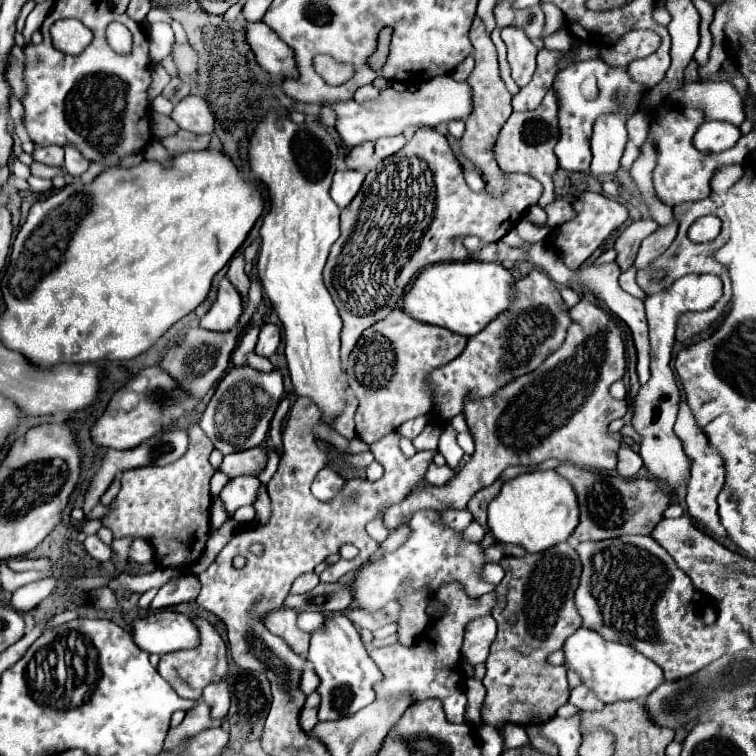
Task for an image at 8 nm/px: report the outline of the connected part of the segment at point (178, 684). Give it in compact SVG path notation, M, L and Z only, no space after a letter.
M192 618L194 624L198 627L200 633L200 647L190 649L190 651L174 651L166 653L160 657L158 661L158 673L174 687L174 691L186 699L200 699L202 689L212 683L212 681L220 681L222 677L226 677L228 673L227 648L224 641L220 639L218 631L203 618Z

